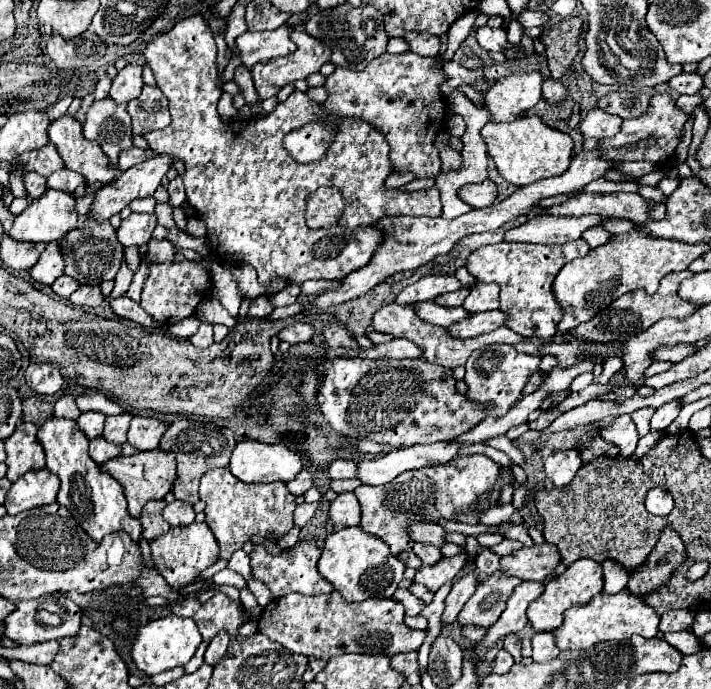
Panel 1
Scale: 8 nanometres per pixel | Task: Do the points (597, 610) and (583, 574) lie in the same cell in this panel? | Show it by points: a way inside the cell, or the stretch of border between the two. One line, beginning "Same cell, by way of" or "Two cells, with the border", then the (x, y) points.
Two cells, with the border (554, 631), (561, 627), (563, 616), (567, 610), (570, 610), (573, 606), (586, 606), (594, 597), (602, 593)

